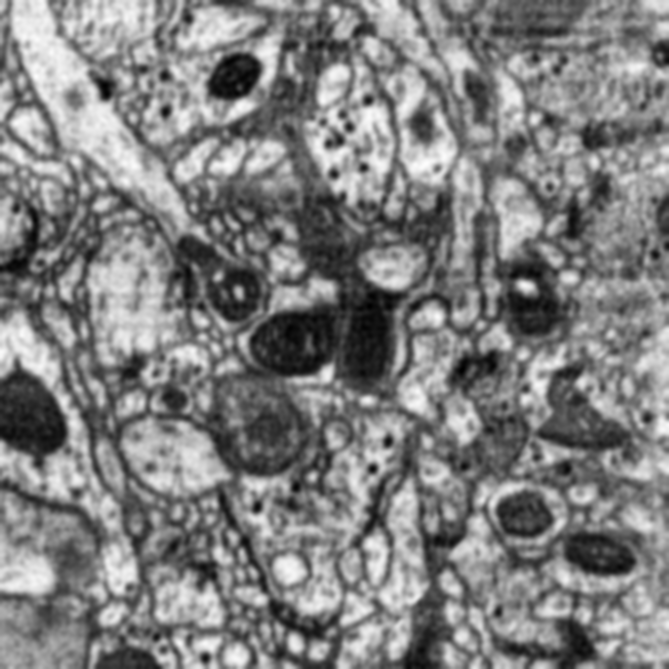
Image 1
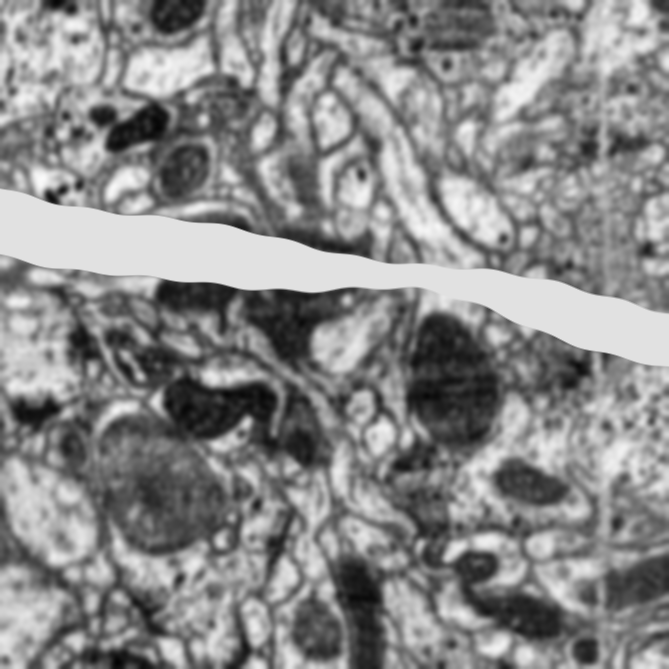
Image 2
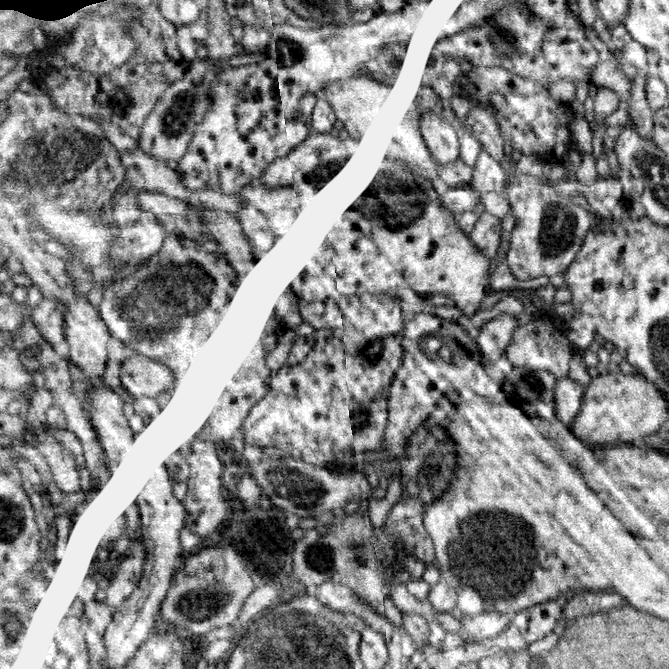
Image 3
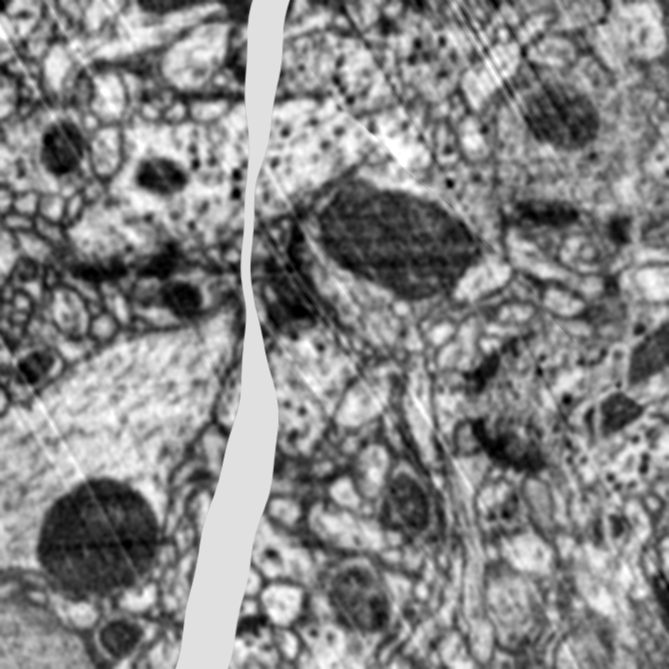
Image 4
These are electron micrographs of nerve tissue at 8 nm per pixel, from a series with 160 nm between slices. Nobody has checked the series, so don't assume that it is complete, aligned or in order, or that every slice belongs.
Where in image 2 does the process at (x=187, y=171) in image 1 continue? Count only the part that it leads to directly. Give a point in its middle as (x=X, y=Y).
(x=131, y=176)

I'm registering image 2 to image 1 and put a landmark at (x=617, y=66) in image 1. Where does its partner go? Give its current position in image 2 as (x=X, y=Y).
(x=544, y=91)

